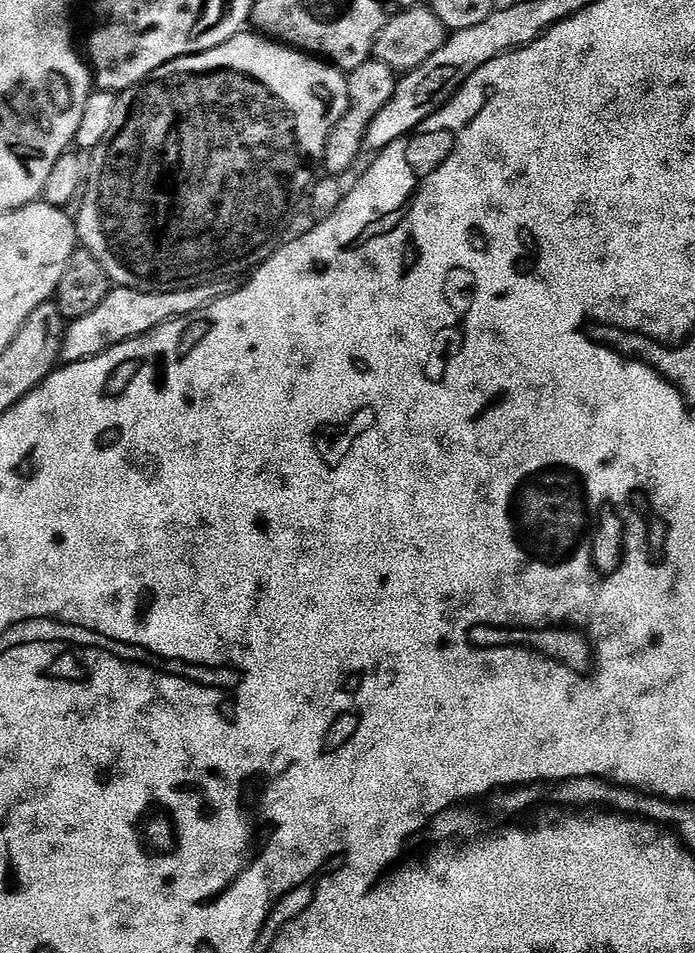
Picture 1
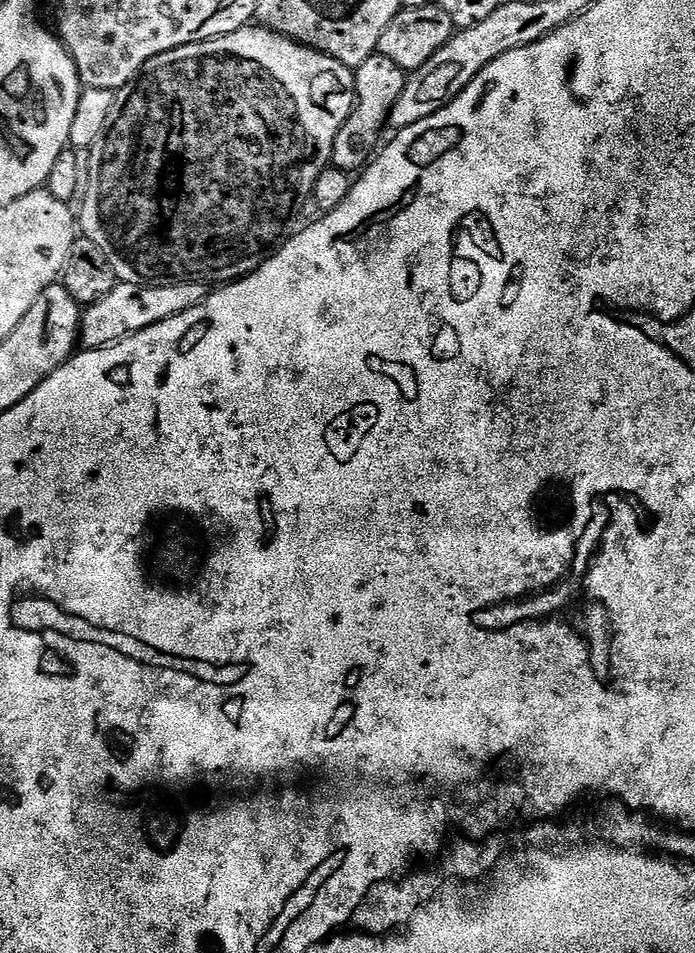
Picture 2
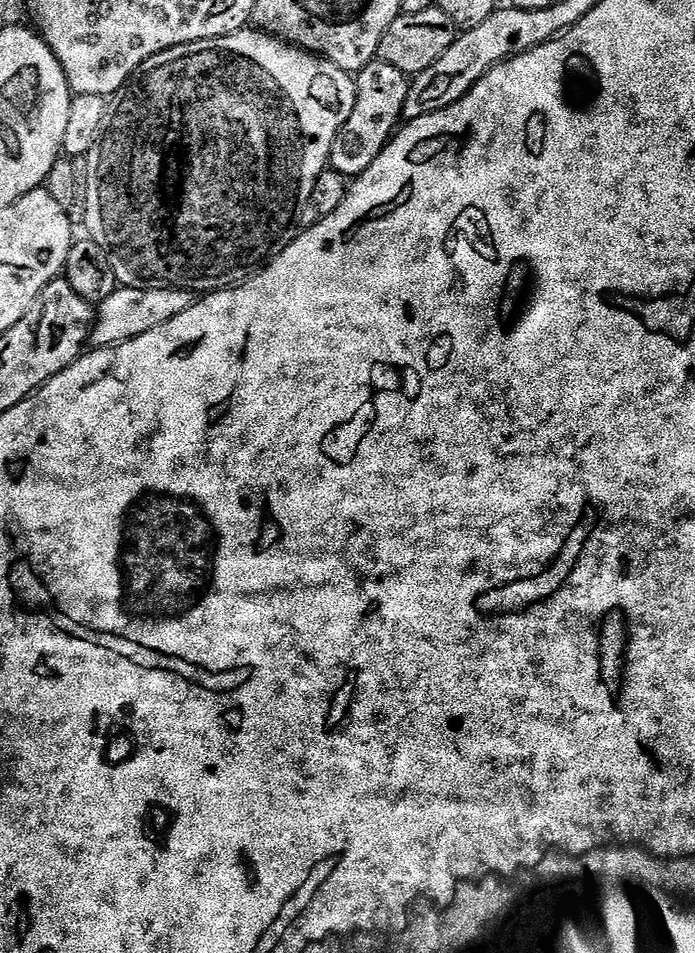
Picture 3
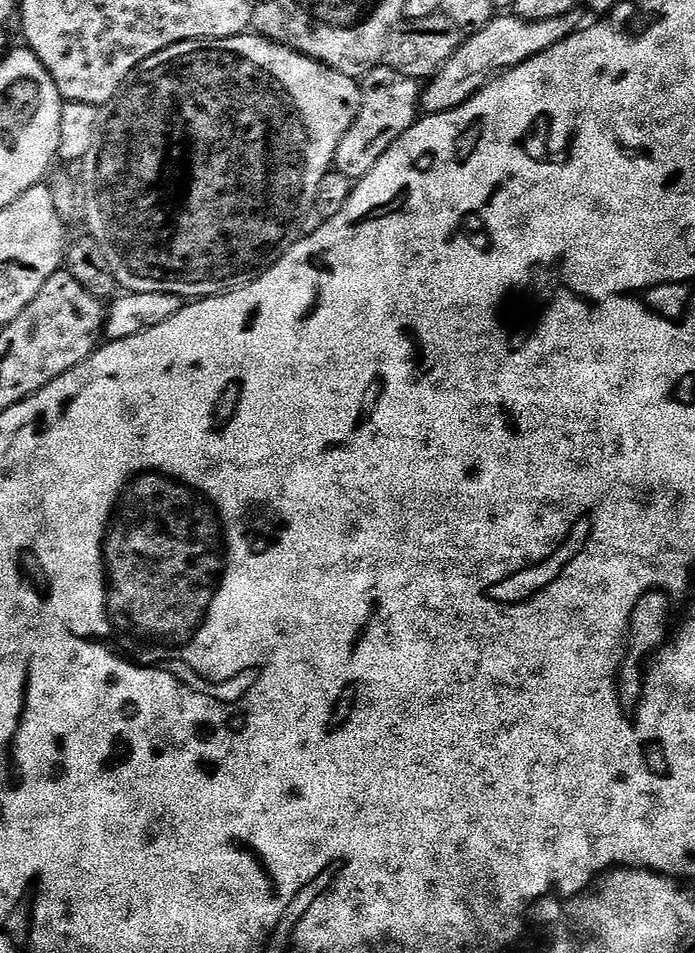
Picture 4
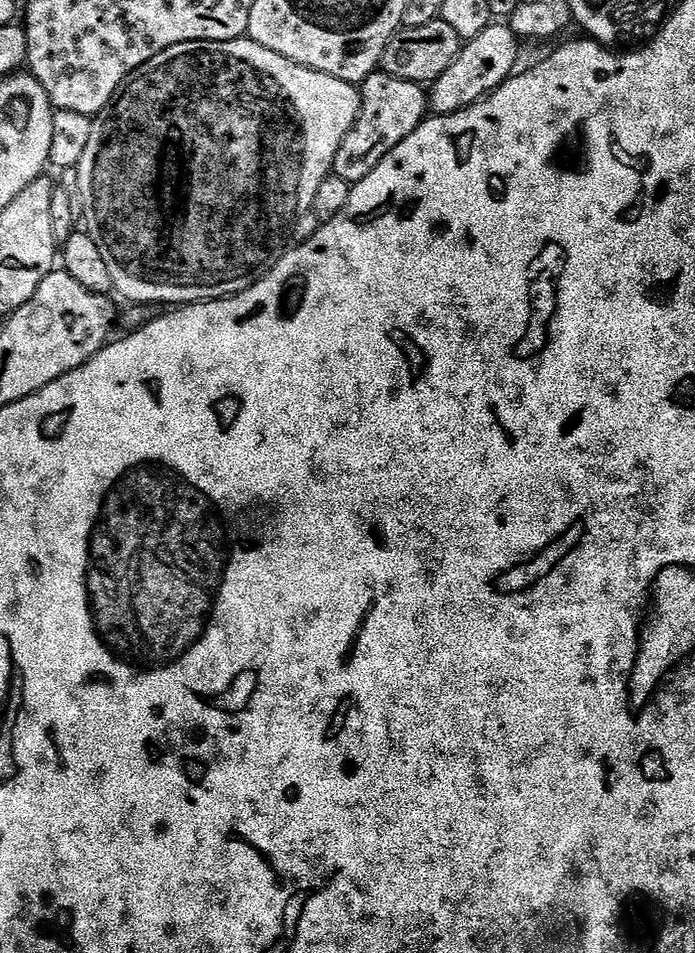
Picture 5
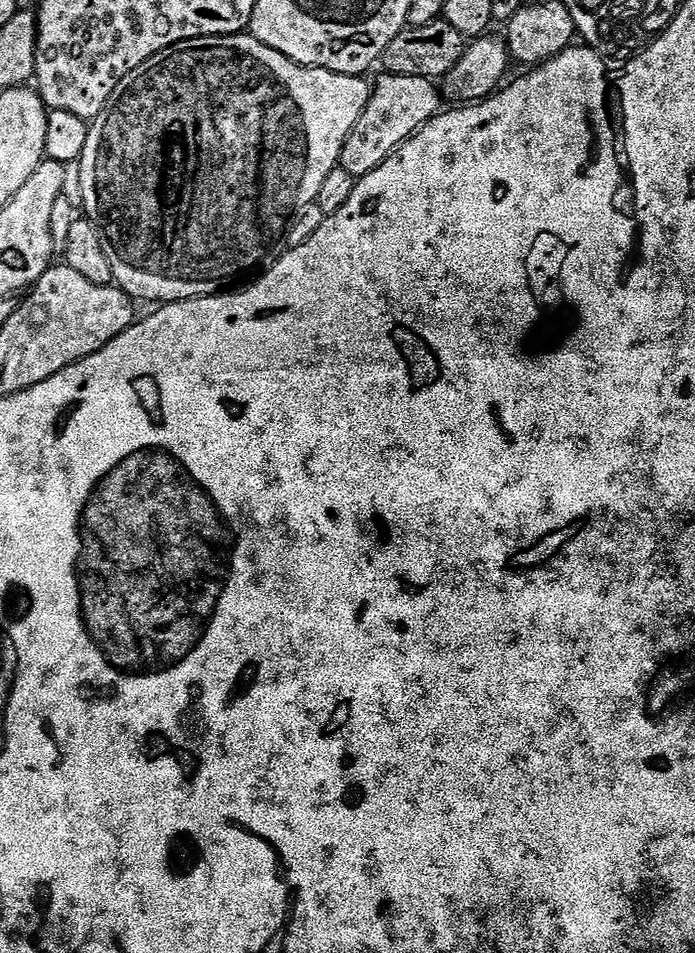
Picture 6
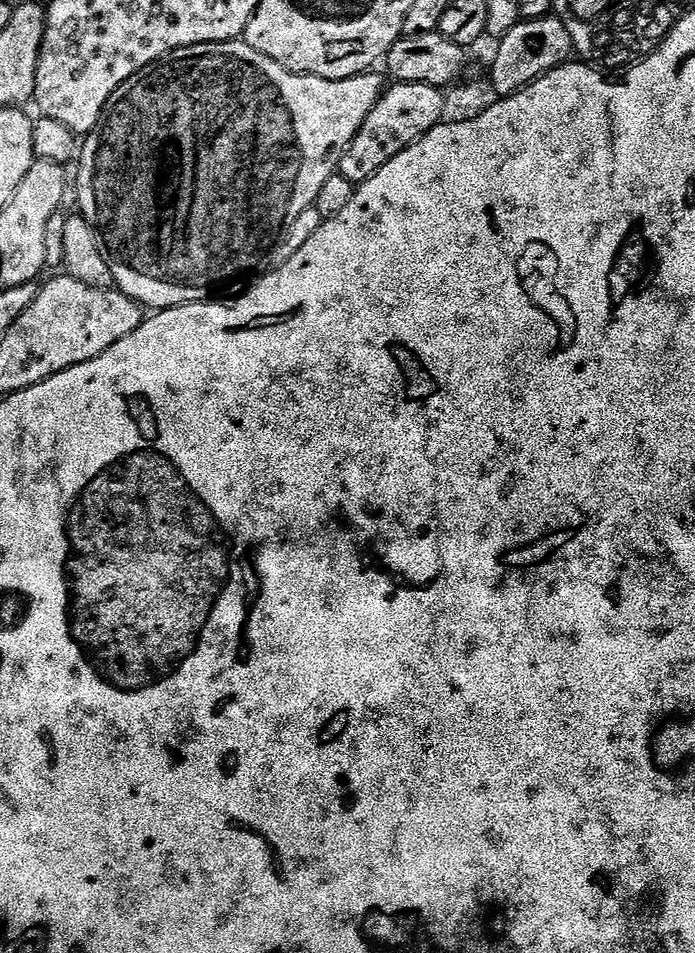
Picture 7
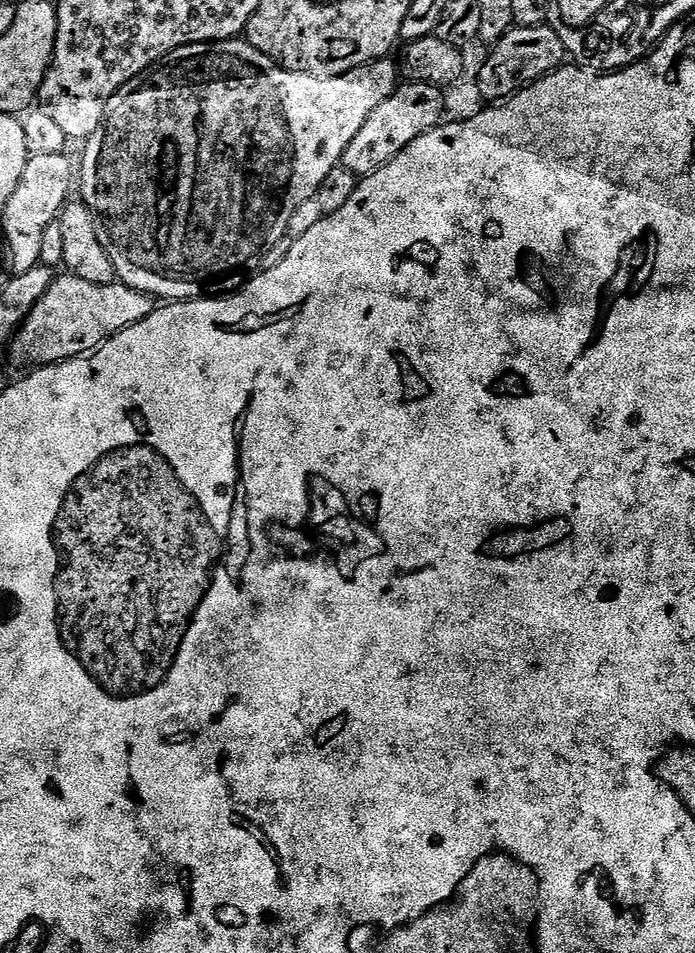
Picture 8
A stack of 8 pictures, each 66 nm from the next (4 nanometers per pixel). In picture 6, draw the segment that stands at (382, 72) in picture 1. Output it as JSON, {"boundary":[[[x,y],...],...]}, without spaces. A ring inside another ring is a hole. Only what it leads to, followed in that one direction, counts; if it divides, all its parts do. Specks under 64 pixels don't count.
{"boundary":[[[391,74],[381,77],[377,84],[371,85],[366,106],[342,146],[338,166],[354,178],[378,170],[378,166],[386,162],[390,153],[397,152],[414,133],[433,120],[442,108],[442,92],[433,81]]]}

